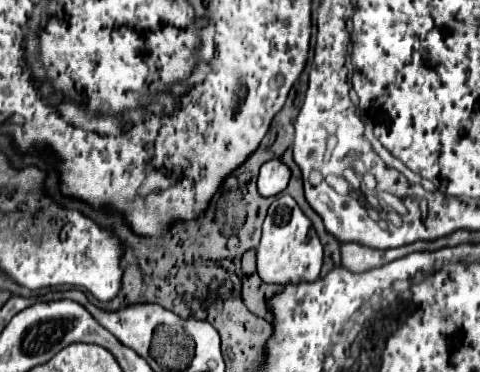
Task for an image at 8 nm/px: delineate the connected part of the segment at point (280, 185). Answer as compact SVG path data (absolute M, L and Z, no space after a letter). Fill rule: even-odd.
M271 159L263 163L259 171L259 181L257 181L259 193L263 197L279 195L281 191L285 191L289 179L291 179L291 169L281 159Z

